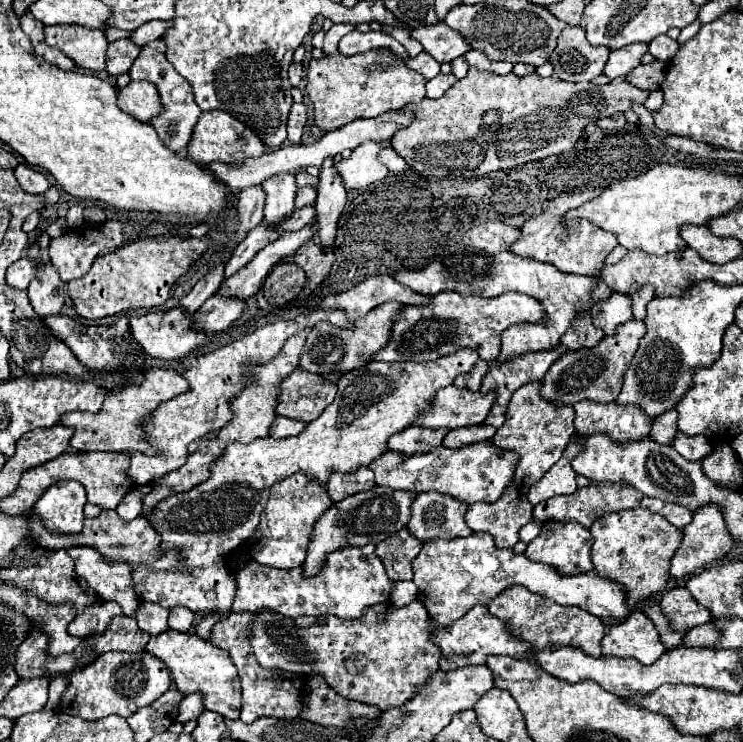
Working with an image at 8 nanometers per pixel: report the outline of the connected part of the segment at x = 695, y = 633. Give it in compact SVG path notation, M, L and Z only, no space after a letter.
M701 624L693 630L689 630L689 634L685 636L685 646L707 646L707 648L713 648L719 640L719 634L717 630L711 626L711 624Z

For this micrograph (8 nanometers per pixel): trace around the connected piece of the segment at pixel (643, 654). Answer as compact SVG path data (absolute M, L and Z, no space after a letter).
M637 610L603 636L601 652L603 656L635 658L641 664L653 664L665 652L665 646L659 642L655 624Z

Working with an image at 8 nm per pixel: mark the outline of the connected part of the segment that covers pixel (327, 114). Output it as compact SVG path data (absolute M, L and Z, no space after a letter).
M379 48L355 56L331 54L311 60L305 76L305 90L313 102L313 124L321 130L337 130L357 118L375 118L425 98L425 76L399 62L391 50Z

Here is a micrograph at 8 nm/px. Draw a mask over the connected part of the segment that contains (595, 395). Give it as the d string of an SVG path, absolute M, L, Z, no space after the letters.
M631 318L629 322L625 322L625 326L621 326L621 330L617 330L617 334L605 336L597 346L589 350L569 350L547 370L541 388L543 398L557 404L575 404L579 400L591 400L601 404L615 402L623 386L625 368L629 368L629 362L635 356L639 340L643 336L645 336L643 320Z

